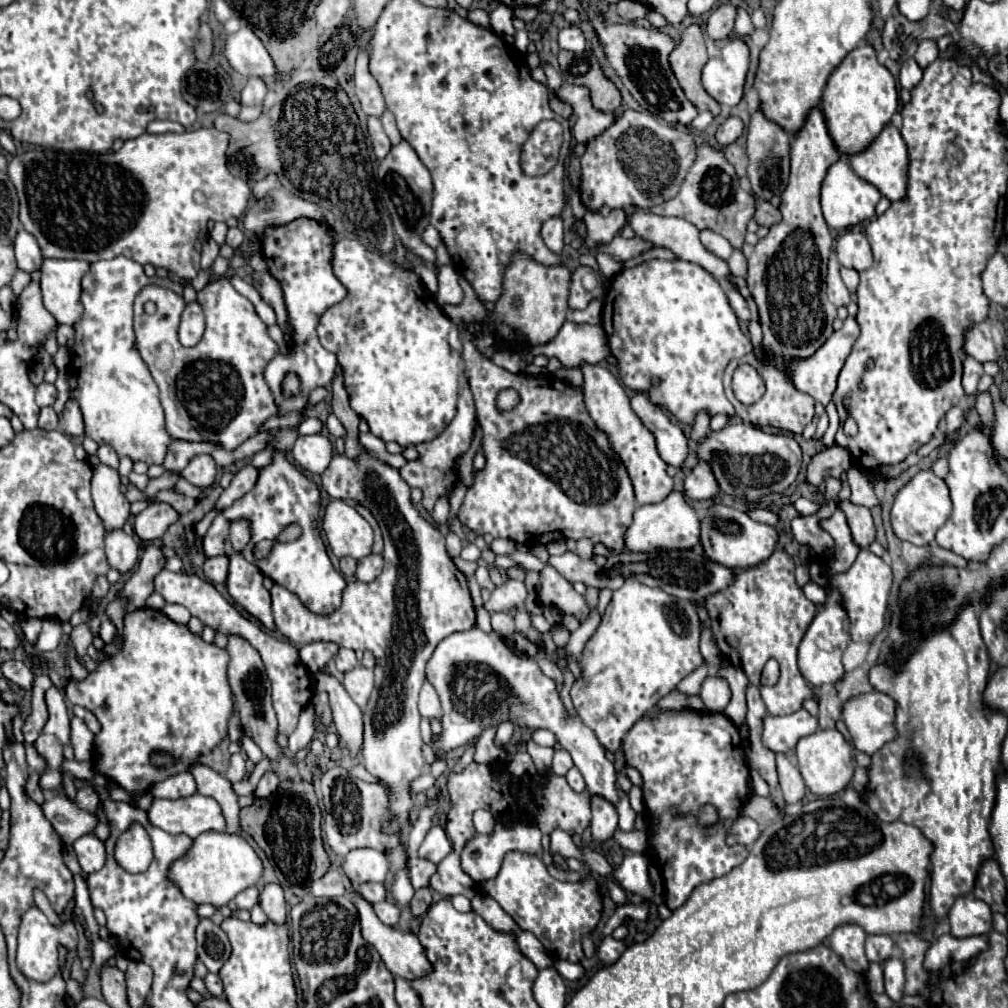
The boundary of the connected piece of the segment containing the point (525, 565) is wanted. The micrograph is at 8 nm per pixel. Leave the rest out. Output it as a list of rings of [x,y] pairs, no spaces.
[[[516,550],[512,553],[511,558],[525,571],[540,572],[545,567],[545,564],[535,557],[531,552],[522,552]]]

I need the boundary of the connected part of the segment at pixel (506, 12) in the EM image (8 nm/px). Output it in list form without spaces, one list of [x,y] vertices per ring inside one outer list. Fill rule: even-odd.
[[[499,5],[495,11],[491,11],[489,19],[491,19],[491,29],[499,35],[509,35],[513,37],[515,35],[515,27],[511,23],[511,15],[513,11],[507,7],[507,5]]]

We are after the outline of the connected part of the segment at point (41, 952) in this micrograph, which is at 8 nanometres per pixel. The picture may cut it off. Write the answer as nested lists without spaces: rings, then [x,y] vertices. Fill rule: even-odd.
[[[35,907],[29,909],[21,917],[21,925],[19,925],[17,967],[21,967],[21,973],[25,977],[33,977],[39,983],[47,983],[49,979],[53,979],[53,975],[59,969],[59,963],[57,963],[57,945],[67,945],[67,949],[71,949],[73,945],[77,945],[75,925],[73,923],[65,923],[61,929],[53,927],[39,909],[35,909]]]

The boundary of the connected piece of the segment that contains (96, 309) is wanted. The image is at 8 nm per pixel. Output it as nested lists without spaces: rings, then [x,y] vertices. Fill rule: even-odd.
[[[123,255],[109,261],[91,263],[89,273],[83,277],[81,303],[85,307],[83,317],[75,323],[75,345],[71,359],[69,387],[71,397],[77,399],[83,419],[85,435],[99,445],[111,445],[119,457],[129,455],[133,461],[163,463],[171,437],[165,429],[163,407],[159,401],[159,387],[135,351],[133,335],[133,301],[137,293],[147,285],[159,285],[183,293],[183,285],[171,279],[149,279],[143,267]],[[89,317],[89,319],[87,319]]]

